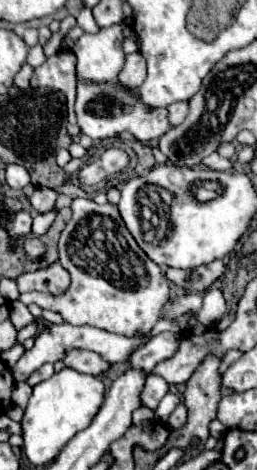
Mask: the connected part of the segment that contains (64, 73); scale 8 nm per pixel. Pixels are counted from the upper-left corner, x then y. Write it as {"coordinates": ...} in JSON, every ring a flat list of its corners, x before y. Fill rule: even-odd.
{"coordinates":[[58,51,54,57,40,67,36,67,32,79,32,87,52,87,60,89,68,99,68,135,76,139,80,129,74,117,74,99,76,99,76,55,72,51]]}

